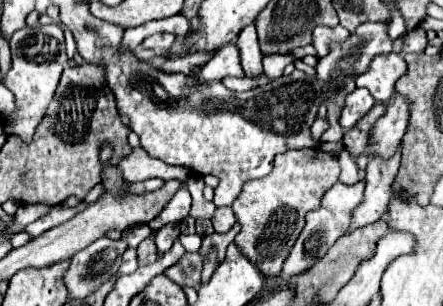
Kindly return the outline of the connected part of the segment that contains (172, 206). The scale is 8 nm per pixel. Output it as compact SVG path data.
M180 188L156 218L148 223L152 231L157 231L168 223L181 221L189 215L192 198L186 189Z

